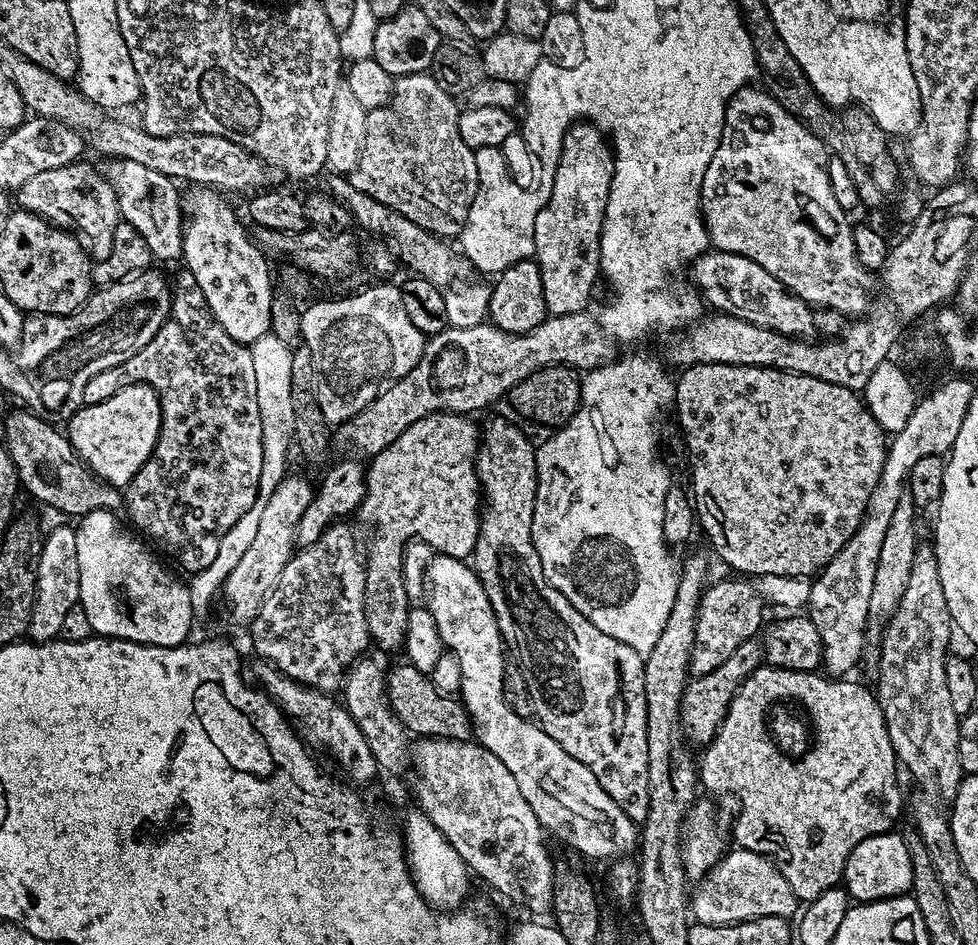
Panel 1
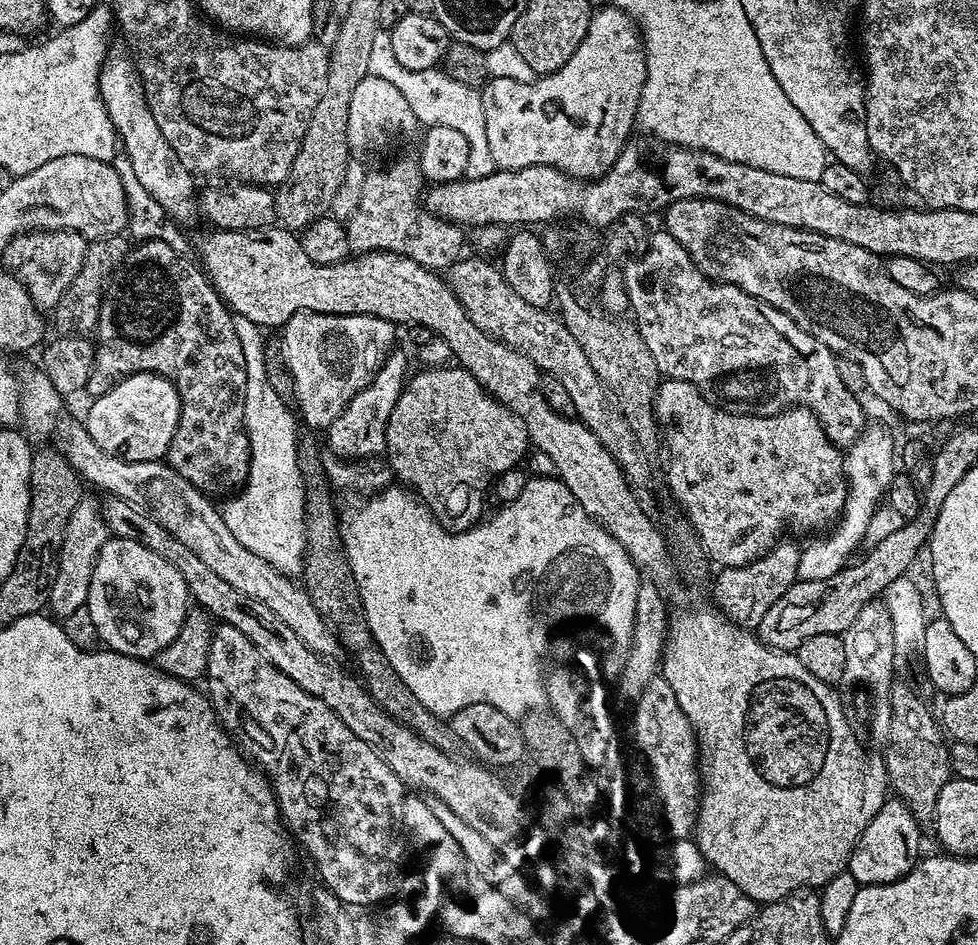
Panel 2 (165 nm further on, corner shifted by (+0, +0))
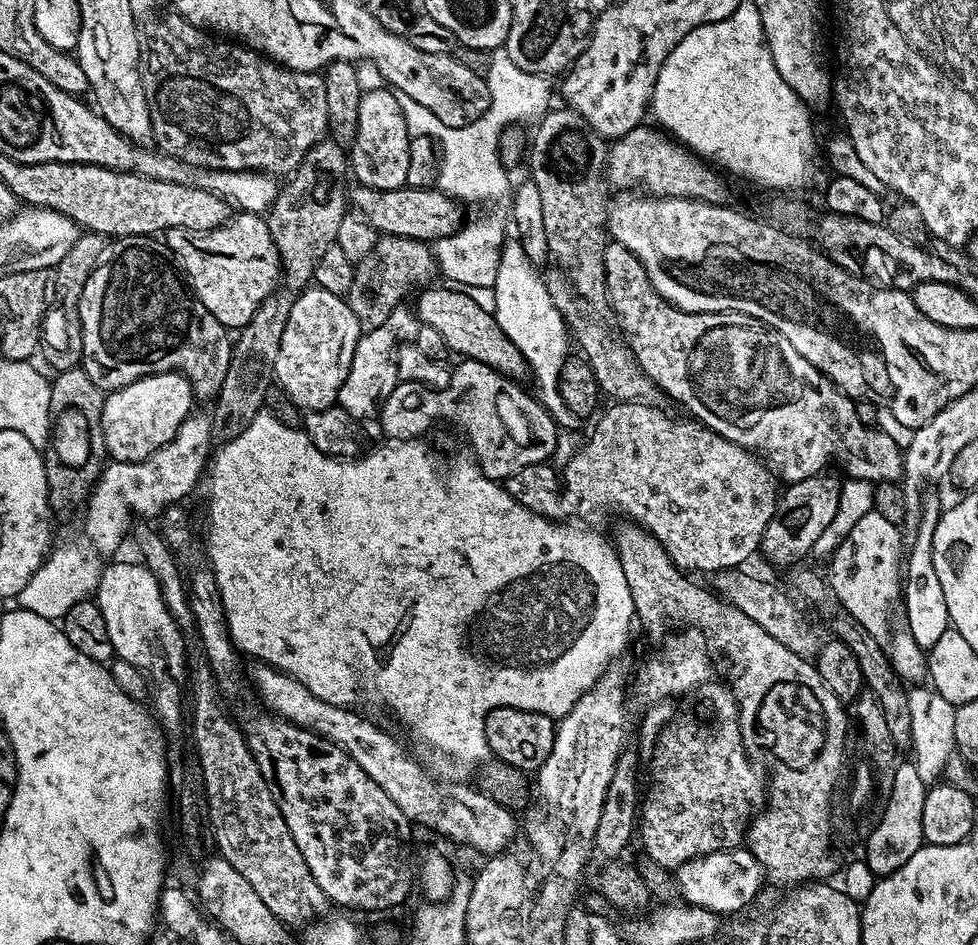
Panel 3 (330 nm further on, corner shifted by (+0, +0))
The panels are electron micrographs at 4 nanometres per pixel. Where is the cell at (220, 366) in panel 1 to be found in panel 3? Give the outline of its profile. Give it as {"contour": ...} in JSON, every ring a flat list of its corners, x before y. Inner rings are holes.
{"contour":[[122,236,115,241,115,246,116,257,110,262,106,262,106,266,98,266,98,270,94,270,94,274,90,274,80,299,80,321,84,327,82,330,82,342,84,343,82,367,86,374,90,374,90,382,94,382,94,386,109,393,130,382,138,382,142,378,153,376,159,372,181,372,191,382,192,394,197,401,211,401,220,391,223,380,226,379,226,370,230,370,234,340,233,337,228,337,231,336,229,329,224,328,222,322,218,322,218,318,214,318,214,314,210,314,210,310,206,310,206,306,202,306,202,302,192,291,180,265,176,263,176,257,173,256,163,239,156,236]]}

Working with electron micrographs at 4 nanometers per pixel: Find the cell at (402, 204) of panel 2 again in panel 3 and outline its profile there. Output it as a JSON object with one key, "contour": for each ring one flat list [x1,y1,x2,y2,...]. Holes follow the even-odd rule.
{"contour":[[381,235,374,250,366,254,356,265,356,277,346,297,354,318,358,318,364,332,372,331,382,325,390,312,402,304,404,291,415,284,428,286,437,279,438,269,433,249,423,240,402,238,401,236]]}

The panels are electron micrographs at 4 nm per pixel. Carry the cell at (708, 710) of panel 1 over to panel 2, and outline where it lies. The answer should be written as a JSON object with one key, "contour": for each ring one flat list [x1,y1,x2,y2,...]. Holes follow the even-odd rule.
{"contour":[[922,498,918,515,905,521,899,530,871,545,864,560,851,563,830,578,799,579,792,584,790,590,757,621,756,635,760,641,780,652,793,653,803,641,816,634,844,633,866,603,883,595,896,579,905,576,910,563,931,541,941,508,942,504,932,504,932,500]]}

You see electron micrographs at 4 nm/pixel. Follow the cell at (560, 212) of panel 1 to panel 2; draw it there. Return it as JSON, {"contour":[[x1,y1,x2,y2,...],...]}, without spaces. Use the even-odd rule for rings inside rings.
{"contour":[[615,6,604,8,601,12,600,9,593,11,592,21,586,30,586,38,582,38,578,50,574,50,574,54,570,54,570,62,566,62,566,66,562,66,556,72,551,72,548,76,528,79,532,80,515,80,512,76,493,75,480,93,481,106,484,107,485,112,486,134,491,138,504,136,504,160,508,163,505,165,525,168,531,164,545,164,551,168,556,168,559,172,564,172,568,176,574,177,576,180,586,180,589,182,598,179,599,176,605,176,610,170,610,166,614,166,618,154,624,149,625,144,628,143,630,137,633,135,632,128,635,129,637,127,636,111,638,110,640,95,642,94,642,86,646,82,644,41,637,21]]}

